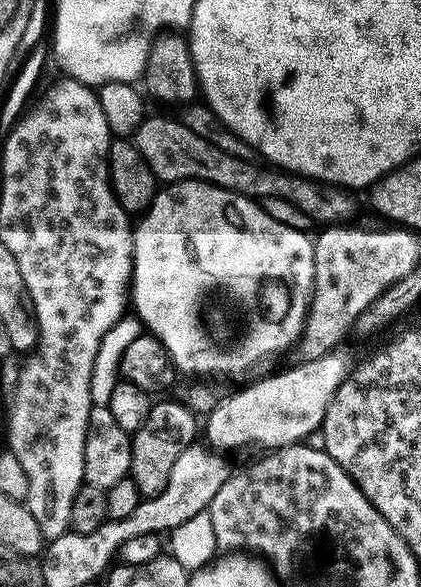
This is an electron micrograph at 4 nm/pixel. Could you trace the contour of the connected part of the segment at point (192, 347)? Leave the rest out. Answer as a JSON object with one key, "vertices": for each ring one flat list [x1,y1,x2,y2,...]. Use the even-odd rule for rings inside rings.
{"vertices":[[186,181,184,183,174,183,158,190,153,196,153,202,145,208,141,219,136,220,132,228,133,234,133,272,131,274,131,307,134,307,136,318,143,324,144,330,152,335,161,344,164,352,169,357,169,362,174,368,178,367,185,375,233,375,236,371,245,371,248,367,256,365,260,359,265,359,268,355,273,355,276,351,285,351,289,346,296,344,301,338,301,331,305,328,305,319,309,316,309,305,313,302,313,278,315,277,315,257,313,256,313,239,306,232,296,231,271,217,265,212,264,206,260,202,248,199,242,195,231,193,222,187,216,187,210,183,198,183,196,181]]}

